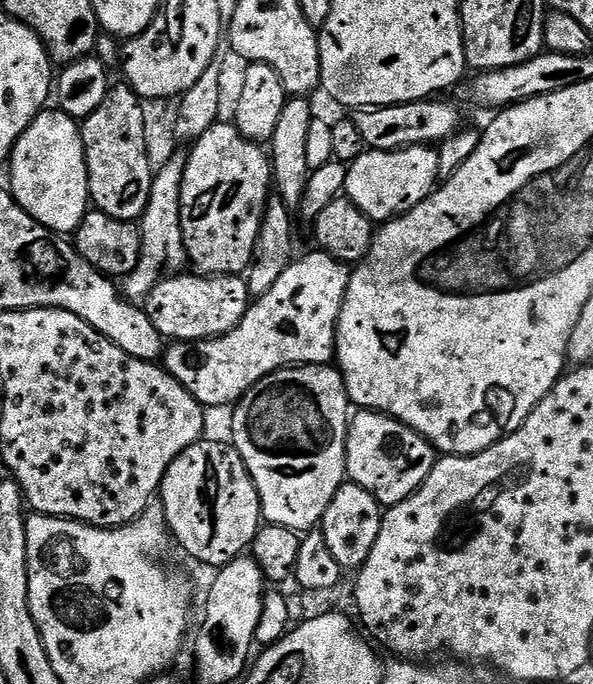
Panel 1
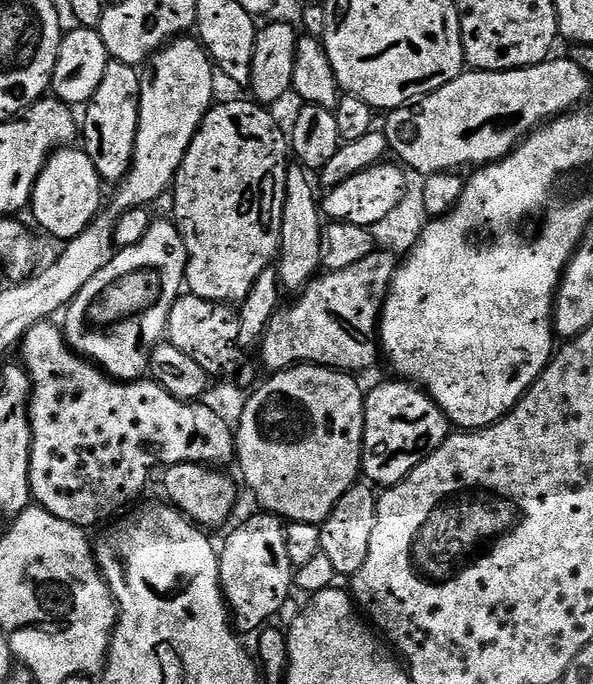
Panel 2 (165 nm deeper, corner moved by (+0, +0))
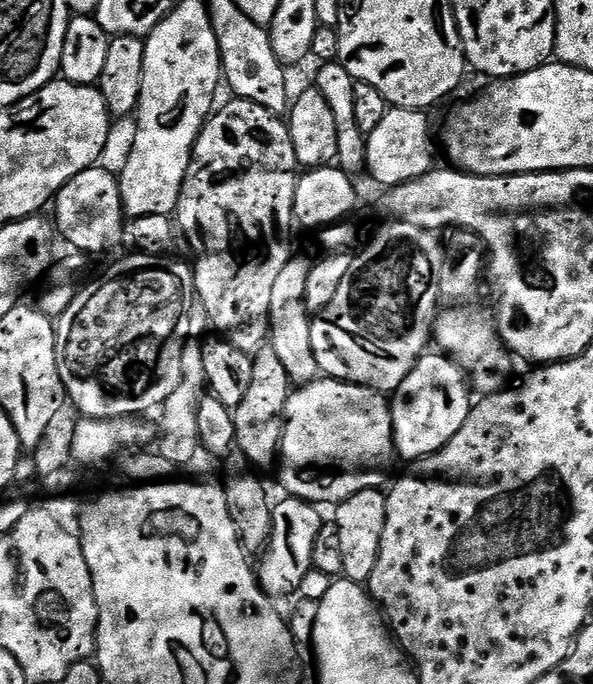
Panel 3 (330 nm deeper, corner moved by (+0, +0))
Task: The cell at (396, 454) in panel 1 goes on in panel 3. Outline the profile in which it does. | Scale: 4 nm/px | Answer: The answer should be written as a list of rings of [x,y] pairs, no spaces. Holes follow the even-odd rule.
[[[425,354],[420,357],[420,361],[406,374],[406,382],[398,386],[398,390],[391,397],[392,405],[392,429],[395,432],[396,451],[399,459],[407,462],[416,462],[425,456],[433,456],[440,448],[462,430],[466,418],[472,412],[474,403],[474,392],[470,387],[470,381],[463,368],[447,354]]]

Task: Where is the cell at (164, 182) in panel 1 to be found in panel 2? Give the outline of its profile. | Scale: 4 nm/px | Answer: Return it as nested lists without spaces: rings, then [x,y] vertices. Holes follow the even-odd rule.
[[[153,219],[150,230],[138,242],[129,248],[119,249],[111,262],[72,299],[63,313],[62,331],[72,351],[91,360],[97,368],[108,373],[114,380],[131,382],[147,377],[150,372],[150,353],[157,344],[165,339],[168,330],[168,315],[174,302],[185,287],[184,271],[188,265],[188,251],[184,239],[171,219]]]

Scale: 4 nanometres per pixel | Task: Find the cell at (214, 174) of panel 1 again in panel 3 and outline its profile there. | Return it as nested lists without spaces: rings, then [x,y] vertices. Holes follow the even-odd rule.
[[[229,99],[225,108],[217,107],[204,124],[192,151],[184,185],[174,213],[175,223],[192,248],[194,292],[204,304],[213,329],[238,350],[255,354],[269,343],[270,297],[278,273],[294,255],[294,190],[298,165],[288,125],[281,117],[249,100]]]

